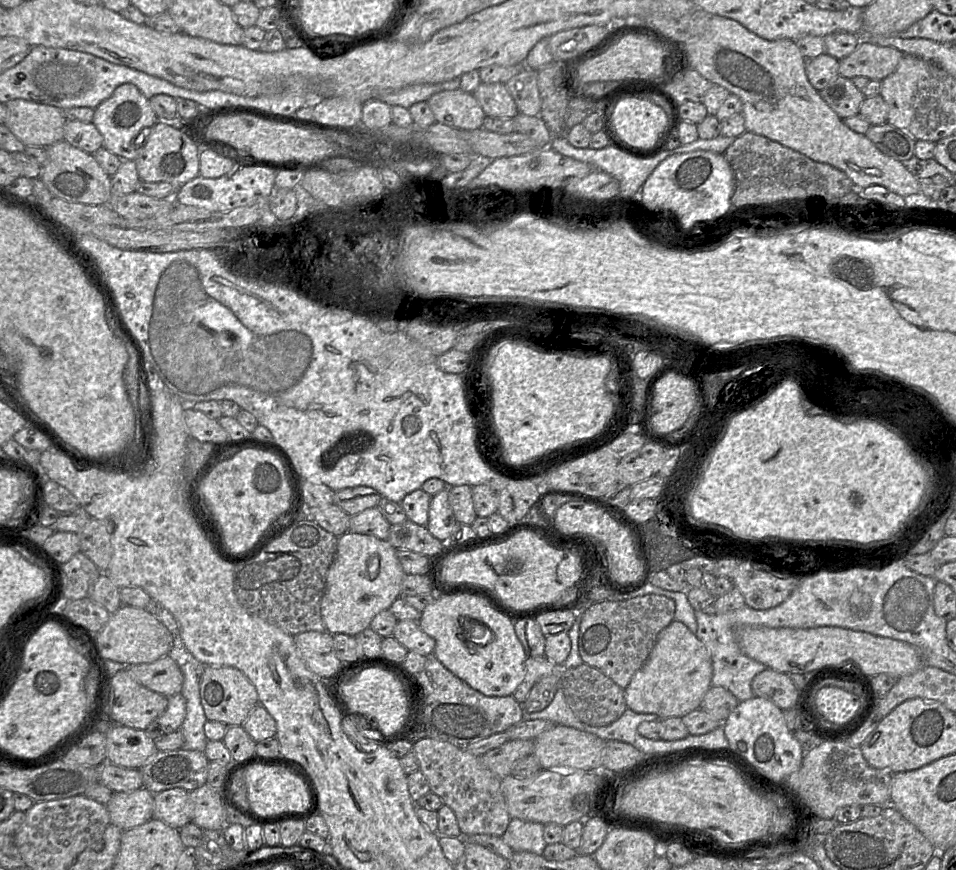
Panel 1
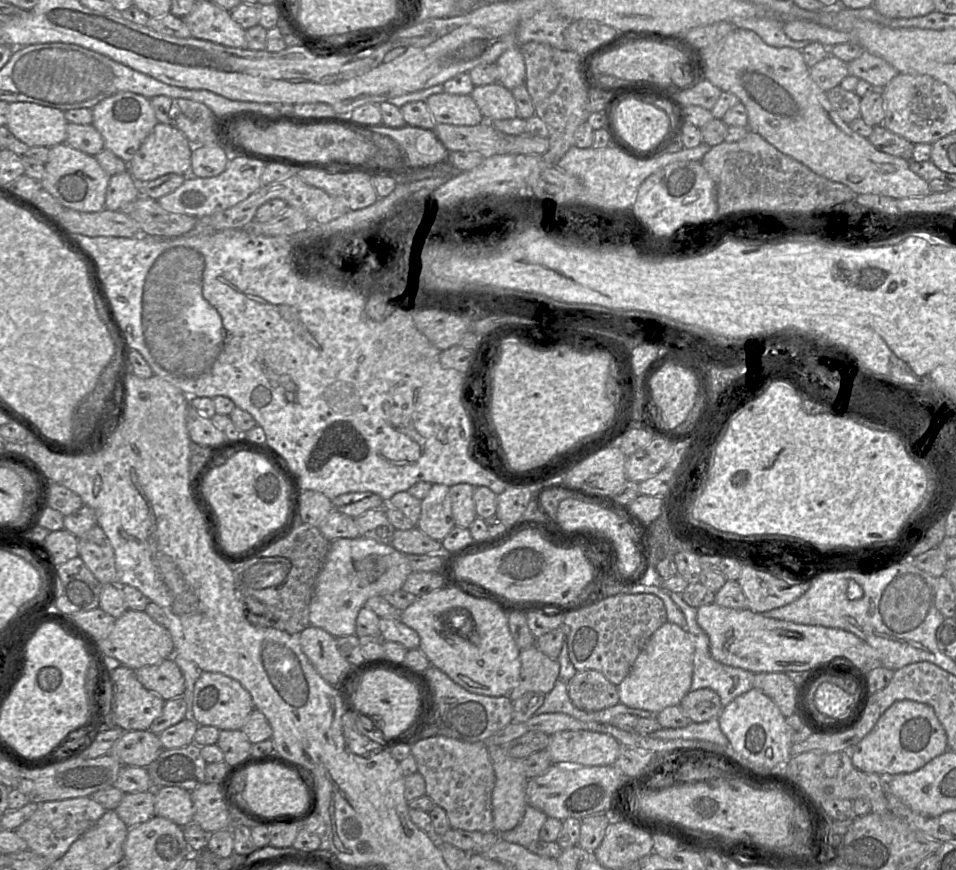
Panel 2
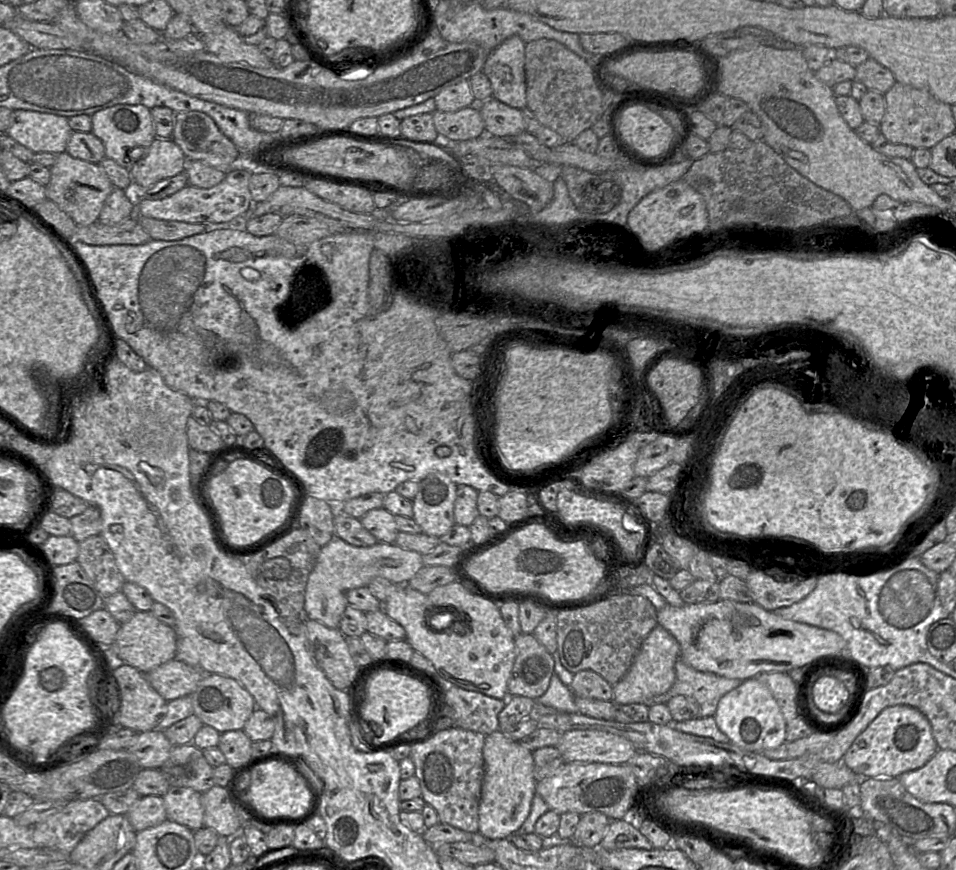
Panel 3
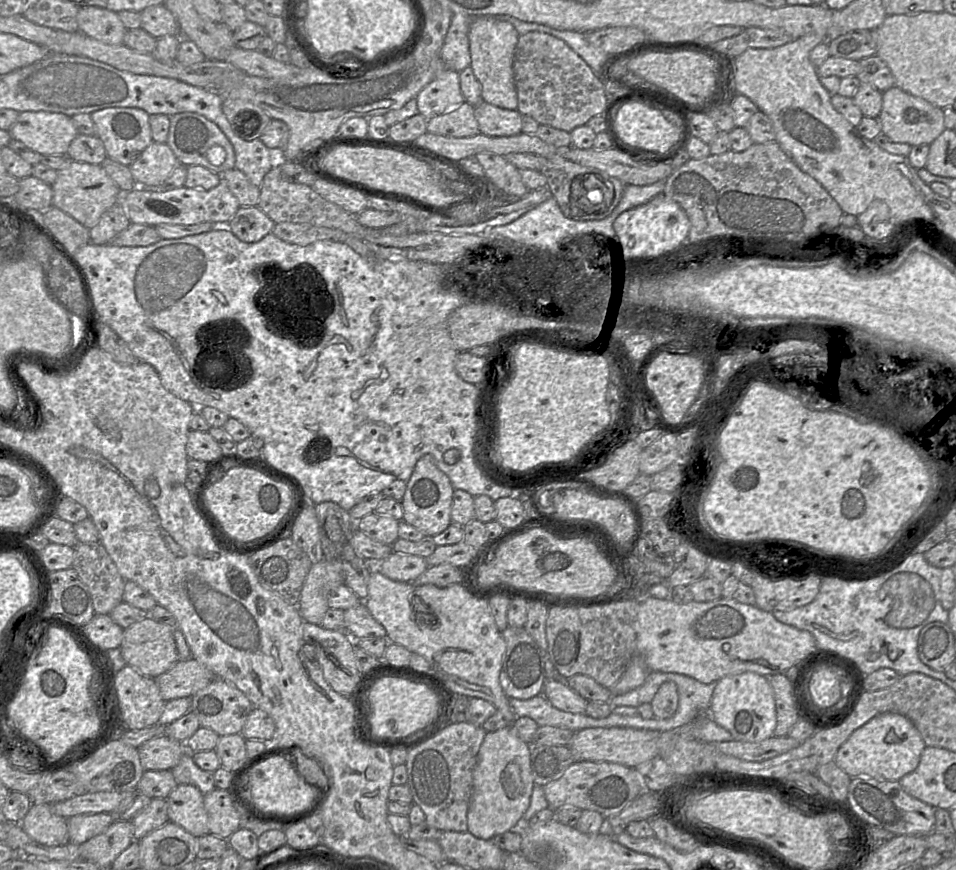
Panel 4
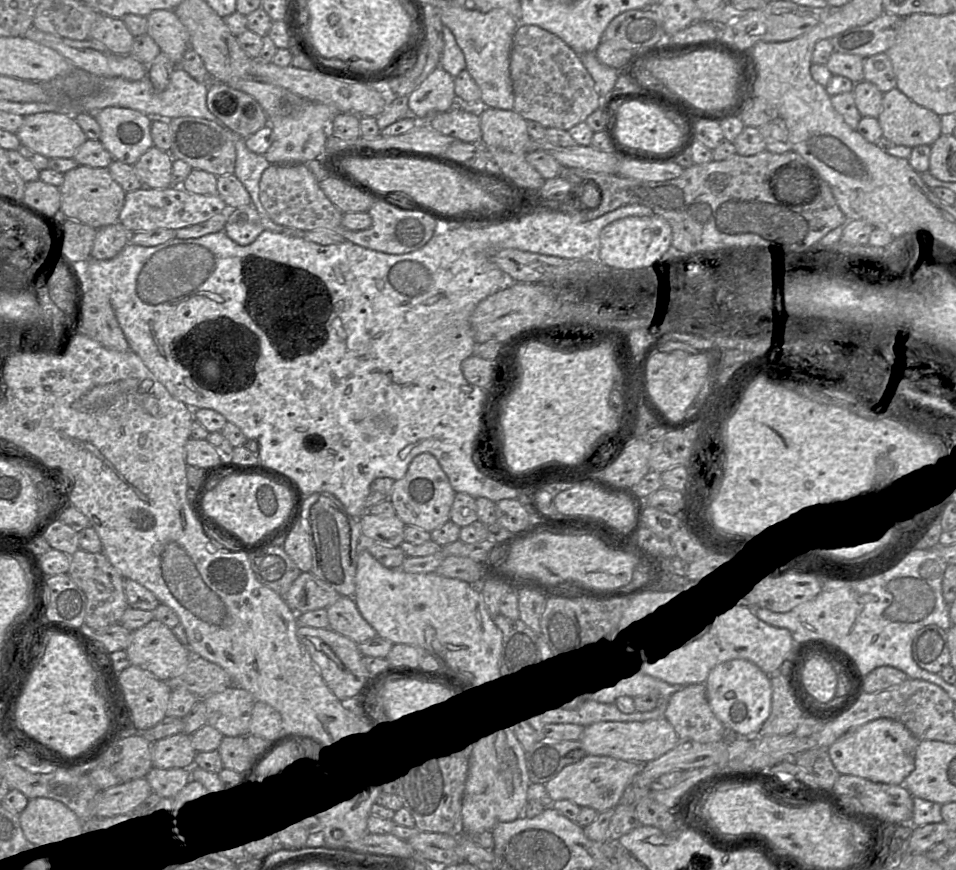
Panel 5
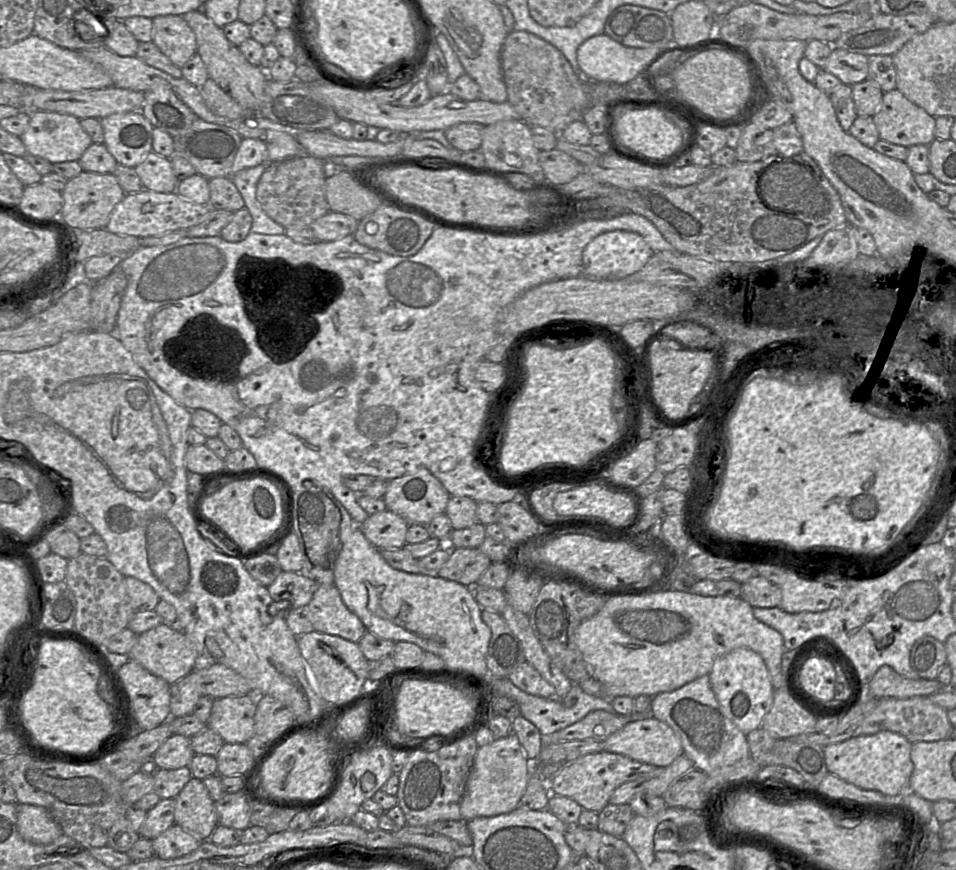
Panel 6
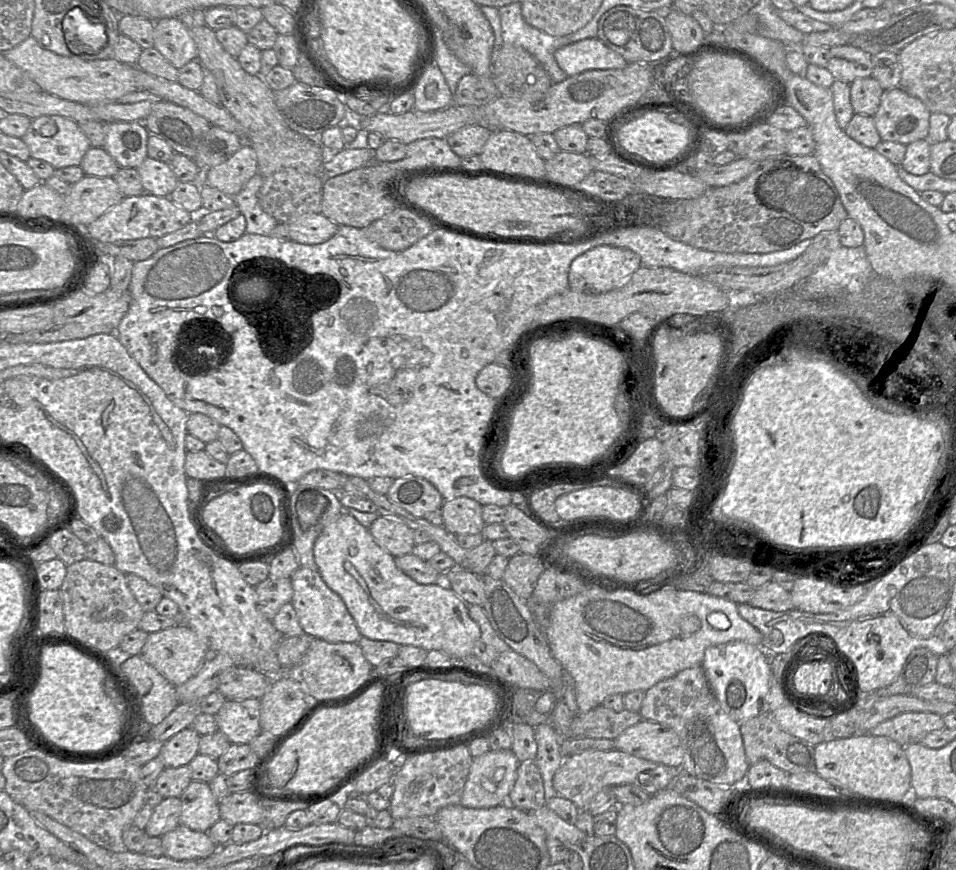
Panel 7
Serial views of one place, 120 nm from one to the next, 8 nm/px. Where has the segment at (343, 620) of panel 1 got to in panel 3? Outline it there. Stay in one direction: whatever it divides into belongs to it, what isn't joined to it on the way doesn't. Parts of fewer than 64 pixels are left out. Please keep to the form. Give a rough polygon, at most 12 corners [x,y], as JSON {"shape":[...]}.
{"shape":[[334,536],[305,588],[304,617],[338,629],[347,591],[406,584],[422,555]]}

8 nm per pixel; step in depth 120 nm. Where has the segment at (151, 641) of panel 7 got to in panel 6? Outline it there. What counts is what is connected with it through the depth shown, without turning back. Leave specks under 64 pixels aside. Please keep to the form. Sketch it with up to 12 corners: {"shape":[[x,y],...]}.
{"shape":[[161,623],[128,656],[169,685],[200,665],[185,633]]}

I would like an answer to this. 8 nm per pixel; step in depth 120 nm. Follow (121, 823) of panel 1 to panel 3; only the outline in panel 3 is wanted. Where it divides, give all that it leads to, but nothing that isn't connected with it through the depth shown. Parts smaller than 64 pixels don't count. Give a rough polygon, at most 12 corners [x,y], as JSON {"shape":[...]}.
{"shape":[[159,795],[141,796],[126,815],[136,832],[167,819]]}

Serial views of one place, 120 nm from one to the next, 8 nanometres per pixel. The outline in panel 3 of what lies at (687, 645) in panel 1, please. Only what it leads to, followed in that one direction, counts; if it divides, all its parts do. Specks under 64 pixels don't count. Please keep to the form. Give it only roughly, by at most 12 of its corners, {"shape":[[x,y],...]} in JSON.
{"shape":[[659,624],[625,676],[616,705],[653,705],[676,680],[676,638]]}

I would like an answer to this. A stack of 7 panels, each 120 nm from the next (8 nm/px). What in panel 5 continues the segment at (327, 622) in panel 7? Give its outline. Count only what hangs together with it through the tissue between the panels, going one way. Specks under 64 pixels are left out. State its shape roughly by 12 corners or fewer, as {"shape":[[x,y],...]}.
{"shape":[[352,597],[326,608],[329,628],[356,644],[377,635]]}

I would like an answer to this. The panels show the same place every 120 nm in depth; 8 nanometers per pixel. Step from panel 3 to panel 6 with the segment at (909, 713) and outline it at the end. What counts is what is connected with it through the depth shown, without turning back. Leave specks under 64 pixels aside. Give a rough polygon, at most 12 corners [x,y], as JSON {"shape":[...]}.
{"shape":[[883,730],[824,747],[828,772],[904,796],[912,743]]}

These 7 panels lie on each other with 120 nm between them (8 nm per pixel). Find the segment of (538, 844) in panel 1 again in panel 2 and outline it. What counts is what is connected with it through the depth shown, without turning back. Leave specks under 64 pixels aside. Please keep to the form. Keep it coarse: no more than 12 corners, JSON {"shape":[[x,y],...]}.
{"shape":[[531,805],[500,839],[528,848],[539,840],[548,816]]}

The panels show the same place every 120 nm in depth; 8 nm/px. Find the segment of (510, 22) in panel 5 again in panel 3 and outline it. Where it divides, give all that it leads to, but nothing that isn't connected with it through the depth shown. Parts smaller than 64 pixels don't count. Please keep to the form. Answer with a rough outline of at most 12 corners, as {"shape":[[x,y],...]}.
{"shape":[[513,35],[482,72],[492,97],[527,106],[525,45]]}

